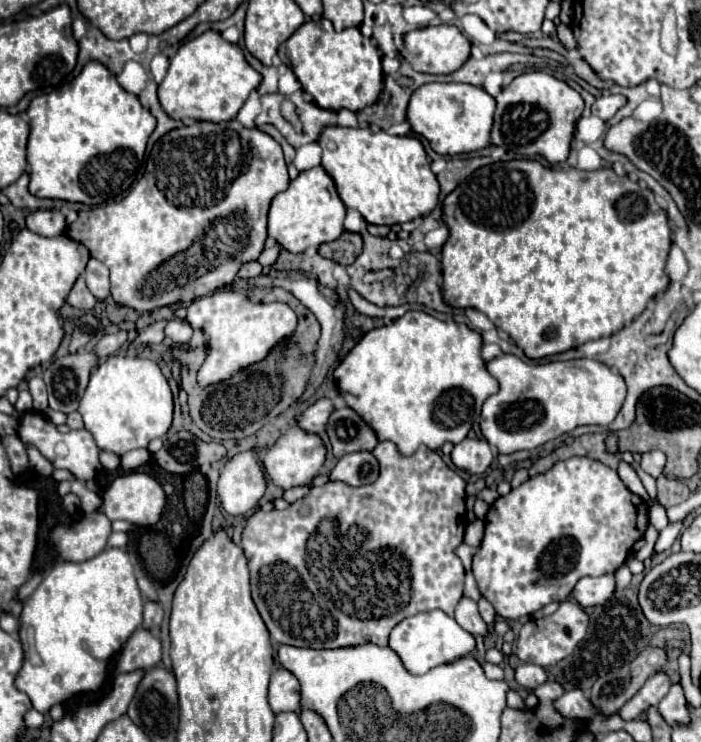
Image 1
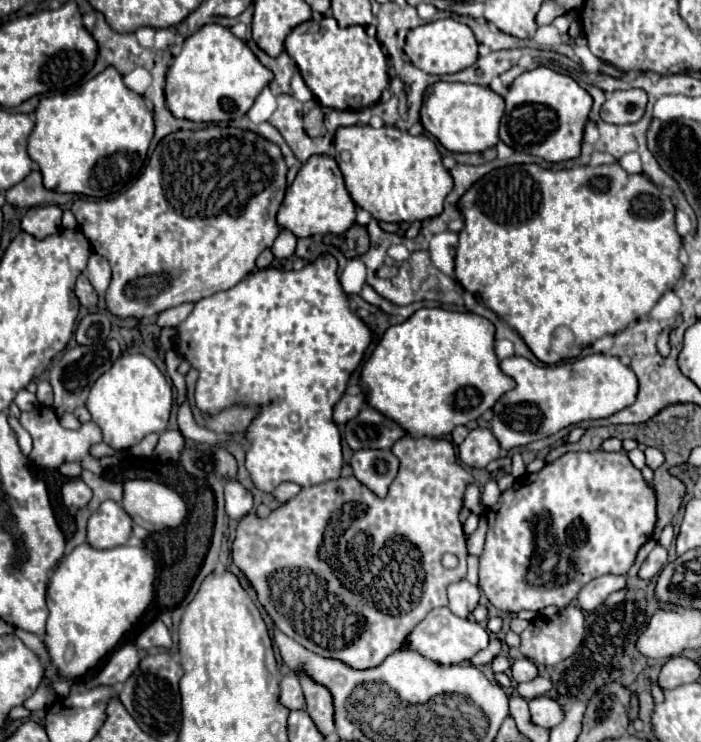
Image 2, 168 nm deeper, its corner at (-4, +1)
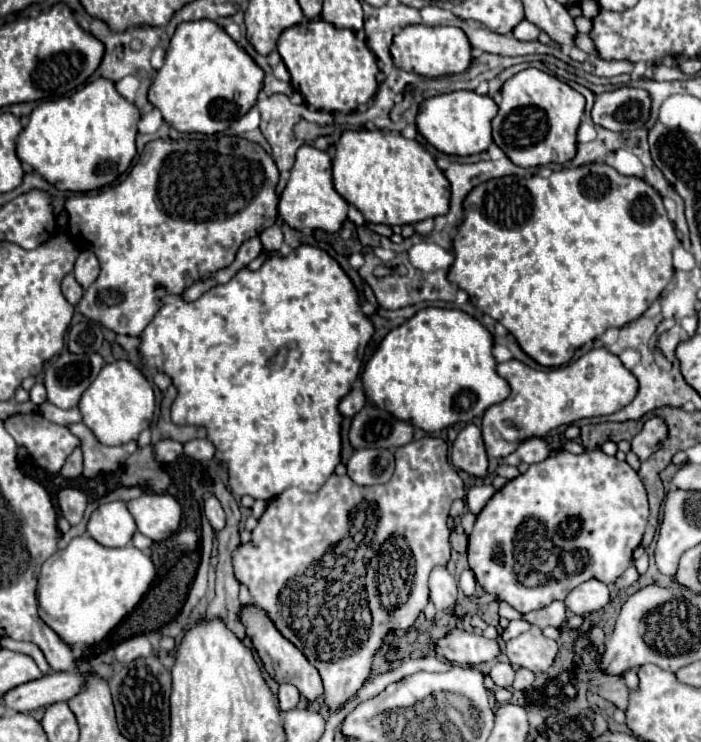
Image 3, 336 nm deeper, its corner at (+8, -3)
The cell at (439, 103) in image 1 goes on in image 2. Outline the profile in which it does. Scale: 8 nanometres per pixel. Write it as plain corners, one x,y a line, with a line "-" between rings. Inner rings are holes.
438,81
426,91
420,111
422,125
452,153
478,153
494,147
498,139
500,117
504,113
504,99
488,87
466,83

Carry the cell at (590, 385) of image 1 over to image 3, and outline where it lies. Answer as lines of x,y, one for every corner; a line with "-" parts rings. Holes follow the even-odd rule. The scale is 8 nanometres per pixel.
592,349
572,365
550,371
530,369
516,359
498,363
496,371
512,387
508,399
488,407
482,417
482,437
486,451
496,459
510,455
522,441
536,435
544,437
548,431
560,425
616,413
624,409
624,405
628,405
638,391
636,377
620,363
616,355
606,349

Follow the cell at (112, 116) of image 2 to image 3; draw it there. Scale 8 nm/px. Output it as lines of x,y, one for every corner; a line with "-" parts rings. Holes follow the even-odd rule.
98,77
72,97
42,101
16,141
16,153
52,187
62,191
100,191
112,185
136,155
136,125
140,113
114,89
110,79

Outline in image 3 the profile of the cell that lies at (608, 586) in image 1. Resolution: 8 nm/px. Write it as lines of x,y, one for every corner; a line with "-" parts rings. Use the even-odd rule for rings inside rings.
590,579
572,589
564,603
576,615
590,615
610,603
610,589
606,583

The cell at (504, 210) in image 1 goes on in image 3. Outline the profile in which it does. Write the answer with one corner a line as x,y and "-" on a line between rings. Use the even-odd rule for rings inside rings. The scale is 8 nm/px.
586,163
582,167
568,167
554,171
550,177
498,177
486,183
480,183
468,197
464,199
464,221
458,227
458,233
452,241
454,247
454,263
448,271
448,281
458,285
462,291
468,293
472,303
480,307
486,315
494,317
498,323
502,323
518,341
522,351
532,357
542,367
560,367
566,365
574,351
582,347
586,341
594,341
602,337
612,327
624,327
628,321
638,319
654,299
660,297
660,293
668,287
674,267
672,267
672,251
678,247
676,229
666,217
666,209
662,205
662,197
640,177
626,177
620,175
614,167
604,163

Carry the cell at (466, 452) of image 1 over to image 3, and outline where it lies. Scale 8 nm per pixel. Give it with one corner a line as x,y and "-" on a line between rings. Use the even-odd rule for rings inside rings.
466,425
456,441
452,443
450,459
456,469
462,469
474,477
484,477
488,471
488,455
484,449
484,441
480,429
476,425

